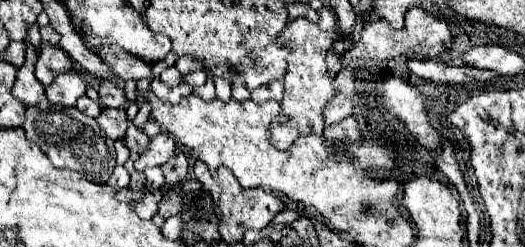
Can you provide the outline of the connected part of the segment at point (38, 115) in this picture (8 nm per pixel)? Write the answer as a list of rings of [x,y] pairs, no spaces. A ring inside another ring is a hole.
[[[43,98],[39,104],[27,108],[23,130],[27,132],[27,138],[33,140],[47,154],[55,168],[75,170],[83,174],[87,180],[95,180],[99,184],[107,182],[115,168],[113,142],[109,142],[95,118],[89,118],[75,106],[65,108],[61,104],[51,104],[47,98]]]

